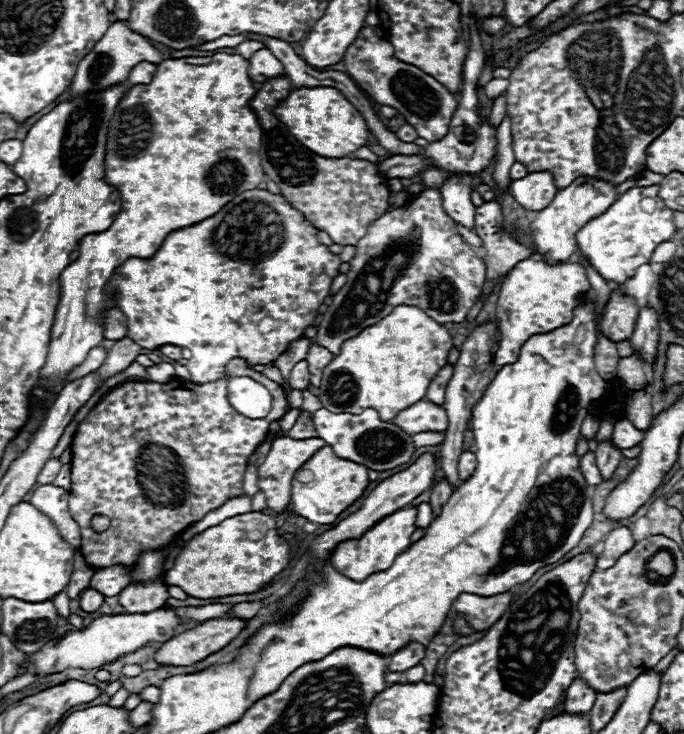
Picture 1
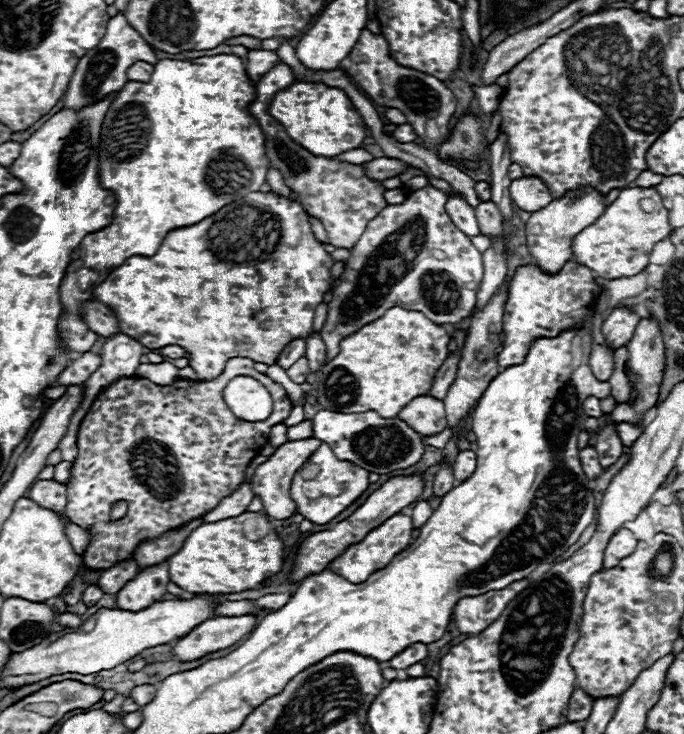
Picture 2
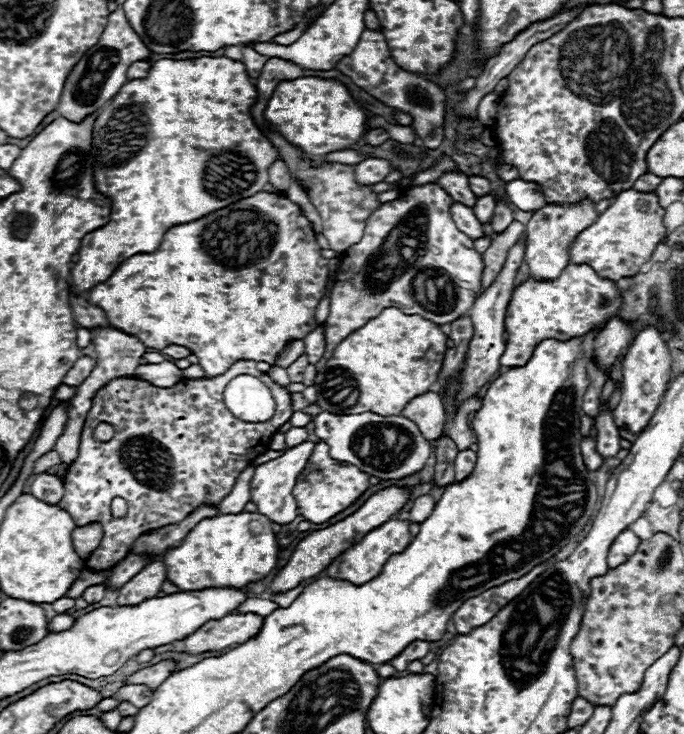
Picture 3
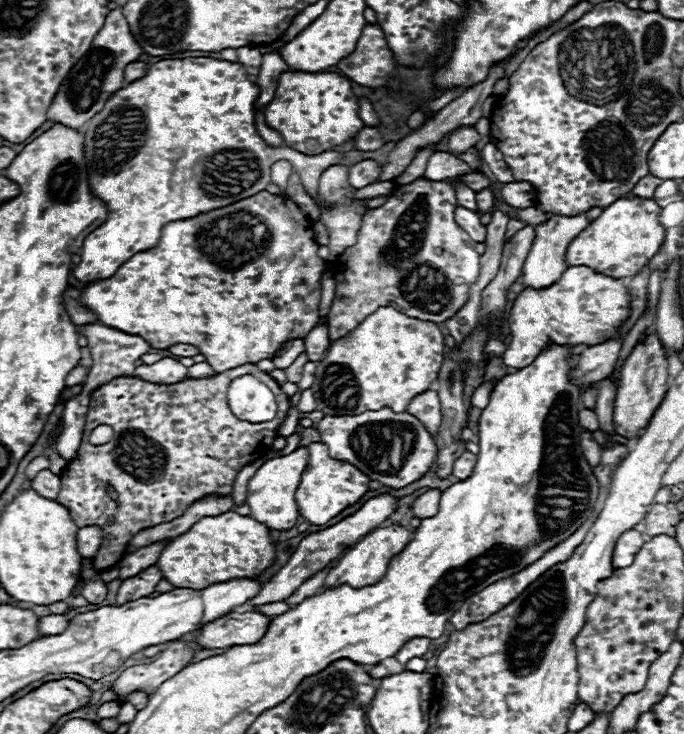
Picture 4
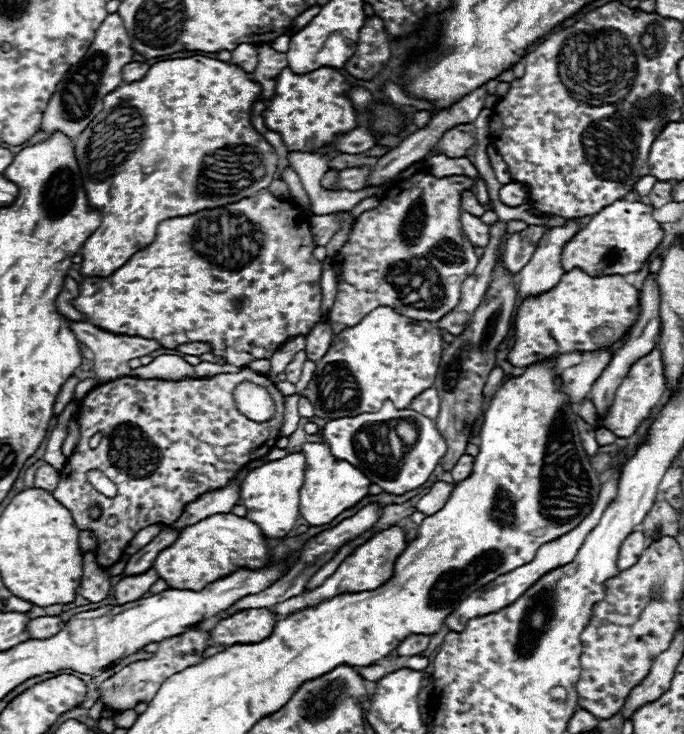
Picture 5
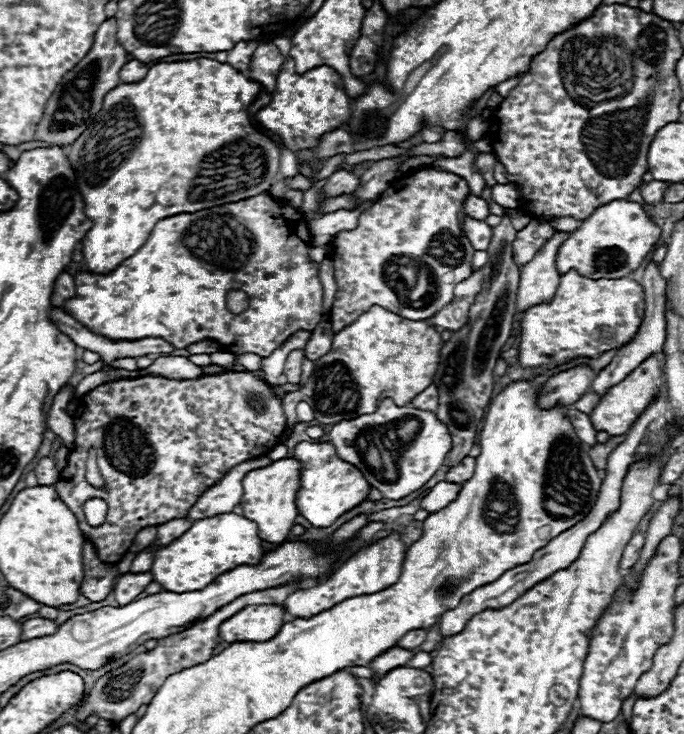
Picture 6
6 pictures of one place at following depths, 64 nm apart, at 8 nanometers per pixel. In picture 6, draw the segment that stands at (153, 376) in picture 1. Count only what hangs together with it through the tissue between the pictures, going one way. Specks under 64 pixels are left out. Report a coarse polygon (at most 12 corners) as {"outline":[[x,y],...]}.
{"outline":[[160,356],[142,374],[196,380],[204,372],[182,356]]}

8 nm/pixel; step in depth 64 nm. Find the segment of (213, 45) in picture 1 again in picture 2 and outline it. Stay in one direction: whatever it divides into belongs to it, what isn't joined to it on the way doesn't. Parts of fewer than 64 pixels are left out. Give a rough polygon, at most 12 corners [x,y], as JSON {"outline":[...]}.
{"outline":[[232,38],[224,42],[228,46],[240,46],[262,50],[258,38]]}

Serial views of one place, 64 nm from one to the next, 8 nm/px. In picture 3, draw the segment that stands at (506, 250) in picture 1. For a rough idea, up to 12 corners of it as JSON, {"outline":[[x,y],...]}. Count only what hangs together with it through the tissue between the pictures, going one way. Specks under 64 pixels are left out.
{"outline":[[490,194],[480,196],[476,218],[490,222],[496,202]]}

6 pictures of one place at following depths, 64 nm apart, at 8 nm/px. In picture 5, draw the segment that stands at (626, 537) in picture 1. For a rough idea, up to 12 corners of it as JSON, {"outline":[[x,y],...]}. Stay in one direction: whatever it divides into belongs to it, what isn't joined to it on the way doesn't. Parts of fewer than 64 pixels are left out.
{"outline":[[632,532],[618,552],[618,570],[634,566],[646,536]]}

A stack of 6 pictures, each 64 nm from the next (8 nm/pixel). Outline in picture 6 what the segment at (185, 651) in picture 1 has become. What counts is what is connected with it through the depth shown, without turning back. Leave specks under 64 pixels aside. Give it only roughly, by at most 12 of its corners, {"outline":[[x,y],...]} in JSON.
{"outline":[[282,604],[246,606],[220,626],[224,642],[266,642]]}

